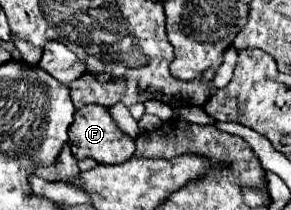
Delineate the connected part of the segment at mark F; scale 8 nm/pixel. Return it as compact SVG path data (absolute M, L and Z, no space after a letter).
M84 105L82 109L78 109L74 113L74 123L70 127L70 149L72 149L72 155L76 159L86 159L86 157L92 157L96 159L98 163L104 163L104 165L114 165L114 163L124 163L128 161L134 151L136 151L136 145L134 145L134 139L126 133L122 133L112 115L108 113L106 107L102 105Z

